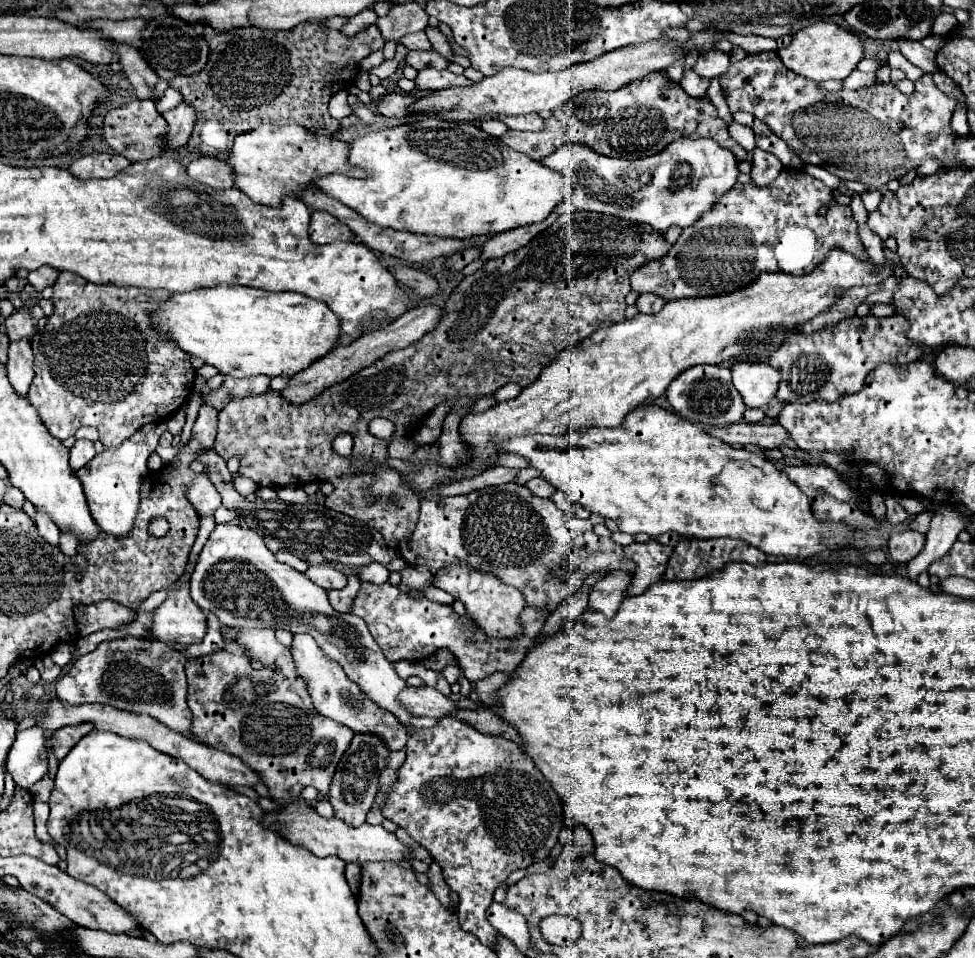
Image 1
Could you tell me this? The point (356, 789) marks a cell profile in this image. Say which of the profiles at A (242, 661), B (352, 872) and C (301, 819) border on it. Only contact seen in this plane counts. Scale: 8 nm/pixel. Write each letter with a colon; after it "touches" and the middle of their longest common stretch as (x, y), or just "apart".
A: touches (337, 764)
B: apart
C: touches (349, 823)

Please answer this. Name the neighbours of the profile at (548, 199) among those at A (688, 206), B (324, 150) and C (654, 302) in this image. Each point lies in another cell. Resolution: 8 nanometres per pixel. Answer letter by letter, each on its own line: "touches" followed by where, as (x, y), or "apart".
A: touches (562, 175)
B: touches (344, 173)
C: apart

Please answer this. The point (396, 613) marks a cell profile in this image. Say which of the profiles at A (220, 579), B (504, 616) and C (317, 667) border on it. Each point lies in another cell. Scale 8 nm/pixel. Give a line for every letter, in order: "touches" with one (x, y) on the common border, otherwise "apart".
A: touches (372, 636)
B: touches (481, 629)
C: apart

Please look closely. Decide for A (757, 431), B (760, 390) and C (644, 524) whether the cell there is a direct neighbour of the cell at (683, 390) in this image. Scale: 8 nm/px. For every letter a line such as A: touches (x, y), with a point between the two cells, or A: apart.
A: touches (724, 425)
B: touches (736, 388)
C: touches (687, 419)

